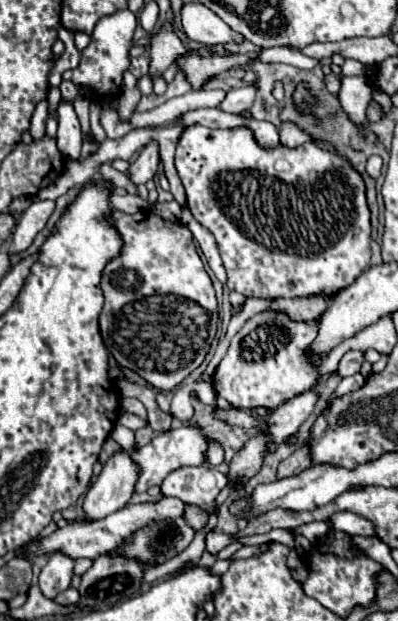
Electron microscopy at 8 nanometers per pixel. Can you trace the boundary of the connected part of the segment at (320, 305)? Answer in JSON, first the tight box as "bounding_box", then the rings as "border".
{"bounding_box":[271,294,337,320],"border":[[[337,294],[325,298],[325,296],[317,296],[317,298],[277,298],[273,300],[271,308],[277,312],[285,312],[289,314],[289,318],[293,320],[311,320],[315,316],[319,316],[325,306],[329,306],[329,302],[333,302]]]}

